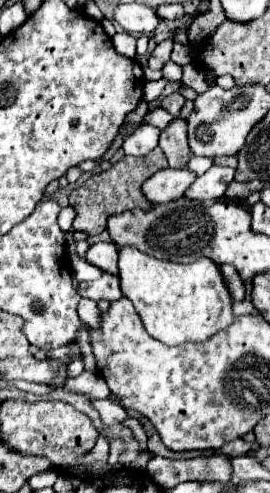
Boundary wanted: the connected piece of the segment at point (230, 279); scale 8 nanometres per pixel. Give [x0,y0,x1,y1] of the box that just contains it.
[221,265,245,301]

